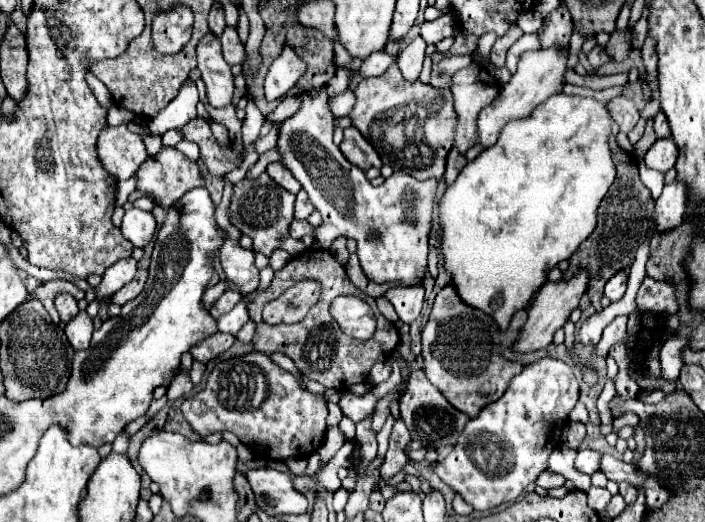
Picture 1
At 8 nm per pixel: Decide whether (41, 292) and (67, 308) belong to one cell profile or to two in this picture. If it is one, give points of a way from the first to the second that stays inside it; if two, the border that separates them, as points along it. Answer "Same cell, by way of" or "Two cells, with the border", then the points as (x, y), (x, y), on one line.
Two cells, with the border (61, 321), (57, 308), (55, 307), (56, 296), (62, 295), (63, 293), (71, 294), (77, 301)

